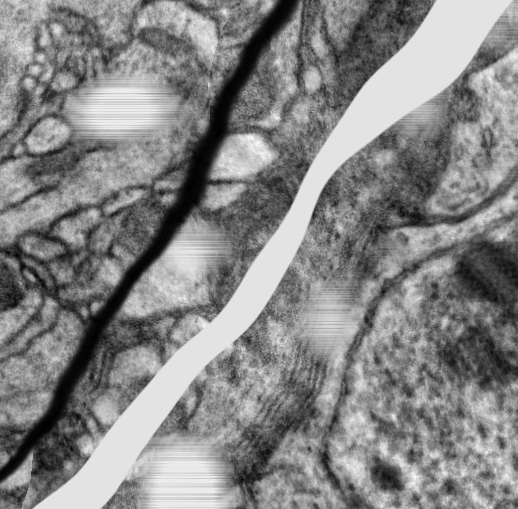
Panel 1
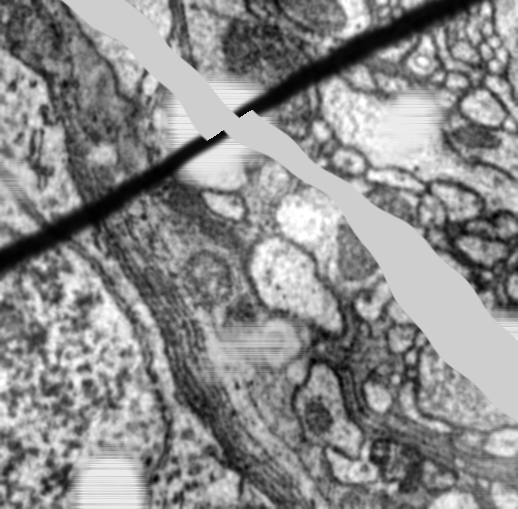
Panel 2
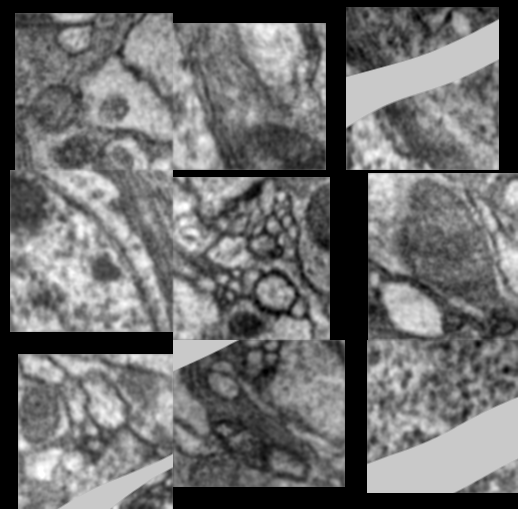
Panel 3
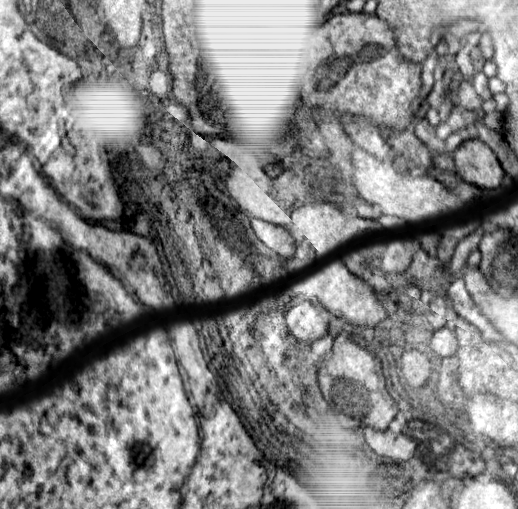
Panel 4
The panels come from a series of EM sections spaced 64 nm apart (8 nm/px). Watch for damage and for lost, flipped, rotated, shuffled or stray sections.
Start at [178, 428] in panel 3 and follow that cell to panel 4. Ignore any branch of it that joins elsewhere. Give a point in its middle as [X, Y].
[386, 444]

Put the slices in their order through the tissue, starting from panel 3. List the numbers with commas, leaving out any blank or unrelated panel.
3, 2, 1, 4

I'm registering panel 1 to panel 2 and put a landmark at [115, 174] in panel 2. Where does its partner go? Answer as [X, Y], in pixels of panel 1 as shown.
[397, 155]

